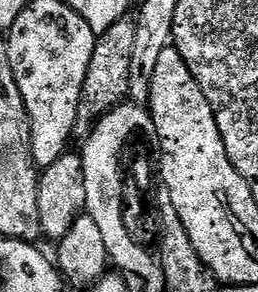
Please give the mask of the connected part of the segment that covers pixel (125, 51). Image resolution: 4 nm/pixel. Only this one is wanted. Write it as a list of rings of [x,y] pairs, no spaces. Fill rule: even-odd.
[[[127,17],[117,20],[113,25],[109,25],[109,29],[104,35],[96,38],[93,57],[89,61],[89,73],[85,73],[83,100],[79,102],[79,116],[75,122],[75,129],[73,132],[74,138],[79,138],[79,141],[86,140],[97,120],[101,118],[106,111],[111,110],[112,107],[116,107],[118,103],[124,102],[125,96],[128,94],[127,78],[129,77],[130,57],[133,54],[135,35],[135,23],[129,20],[130,18]]]

